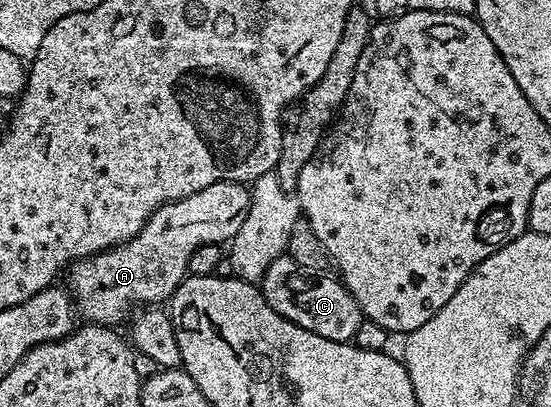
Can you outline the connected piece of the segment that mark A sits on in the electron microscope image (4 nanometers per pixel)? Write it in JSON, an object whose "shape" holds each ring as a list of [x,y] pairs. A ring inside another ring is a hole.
{"shape":[[[218,182],[209,184],[209,188],[201,188],[201,192],[193,192],[193,196],[157,208],[157,212],[153,212],[153,216],[143,225],[141,232],[137,232],[128,242],[102,250],[91,258],[80,258],[79,261],[70,264],[65,274],[65,286],[72,302],[75,303],[76,311],[82,317],[84,314],[88,323],[115,328],[120,325],[118,322],[126,323],[136,308],[166,303],[183,283],[184,278],[188,277],[189,256],[193,256],[193,252],[197,252],[199,246],[230,243],[237,228],[241,228],[245,221],[245,216],[249,216],[250,203],[251,192],[244,183]]]}

